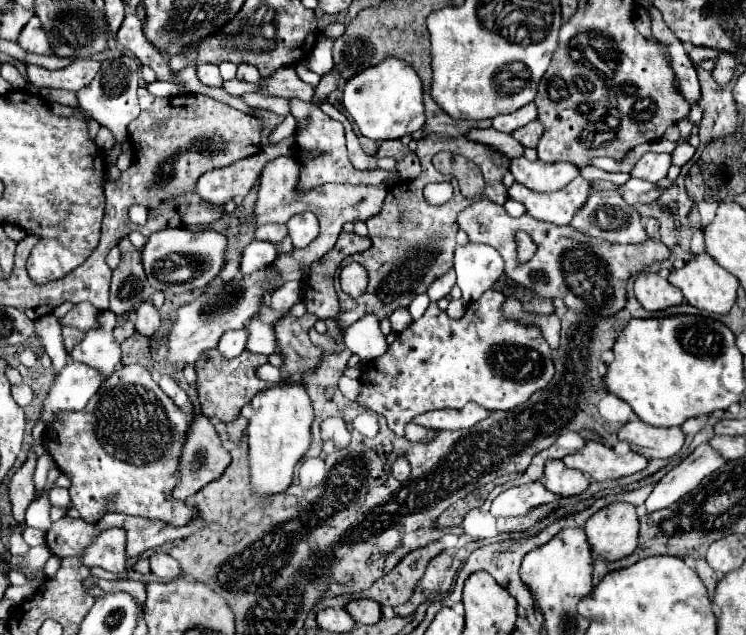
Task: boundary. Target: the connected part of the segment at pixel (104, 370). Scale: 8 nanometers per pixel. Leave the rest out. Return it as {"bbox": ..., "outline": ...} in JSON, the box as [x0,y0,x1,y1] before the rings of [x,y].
{"bbox":[71,312,121,378],"outline":[[[101,312],[99,316],[99,328],[97,330],[89,330],[83,338],[83,342],[79,342],[73,352],[71,358],[75,362],[83,362],[95,370],[99,370],[105,378],[109,378],[115,372],[115,366],[119,364],[121,358],[121,350],[119,344],[113,338],[113,328],[116,327],[117,315],[113,312]]]}

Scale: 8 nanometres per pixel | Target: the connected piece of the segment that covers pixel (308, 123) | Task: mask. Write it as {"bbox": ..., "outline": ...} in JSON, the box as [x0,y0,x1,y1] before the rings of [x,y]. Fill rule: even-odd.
{"bbox":[289,98,399,188],"outline":[[[299,98],[289,100],[289,108],[293,116],[303,124],[303,128],[297,134],[297,148],[299,150],[321,150],[323,156],[311,158],[311,156],[301,156],[301,186],[303,188],[313,188],[317,184],[325,182],[335,182],[335,184],[387,184],[387,182],[399,182],[399,172],[393,170],[355,170],[353,164],[347,158],[347,148],[345,148],[345,132],[343,124],[329,118],[325,112],[321,112],[319,106],[311,102],[303,102]]]}

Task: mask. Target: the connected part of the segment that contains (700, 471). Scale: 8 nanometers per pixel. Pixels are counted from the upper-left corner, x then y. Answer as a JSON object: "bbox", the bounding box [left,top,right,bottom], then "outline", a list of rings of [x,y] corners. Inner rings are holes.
{"bbox":[645,442,727,512],"outline":[[[709,442],[697,446],[689,458],[685,458],[677,468],[667,472],[665,478],[653,488],[651,496],[645,502],[647,512],[655,512],[677,502],[725,462],[727,460],[721,456],[721,452],[717,452]]]}

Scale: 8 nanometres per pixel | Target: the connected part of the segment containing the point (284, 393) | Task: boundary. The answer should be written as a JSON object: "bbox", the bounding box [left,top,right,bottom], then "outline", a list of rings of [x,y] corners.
{"bbox":[247,384,313,496],"outline":[[[275,384],[259,392],[253,400],[253,416],[247,426],[249,438],[249,478],[257,496],[275,496],[285,492],[293,482],[295,464],[309,448],[309,428],[313,422],[313,406],[303,384]]]}

